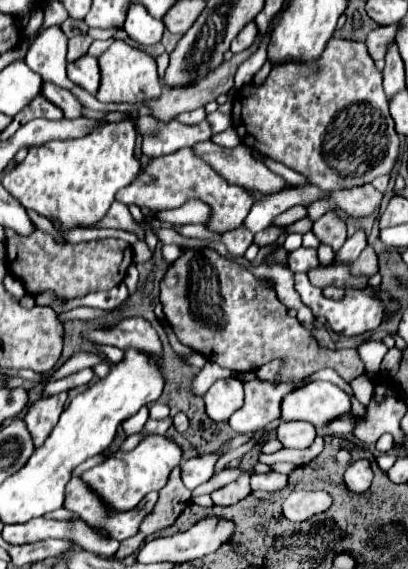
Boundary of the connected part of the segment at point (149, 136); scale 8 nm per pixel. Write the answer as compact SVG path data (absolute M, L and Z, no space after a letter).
M216 110L216 116L208 114L200 124L194 126L180 124L178 120L172 120L170 124L158 124L158 120L150 120L150 116L140 116L134 124L144 136L142 152L146 156L164 156L182 146L194 146L198 142L210 140L214 134L228 130L232 120L230 116L224 116Z

